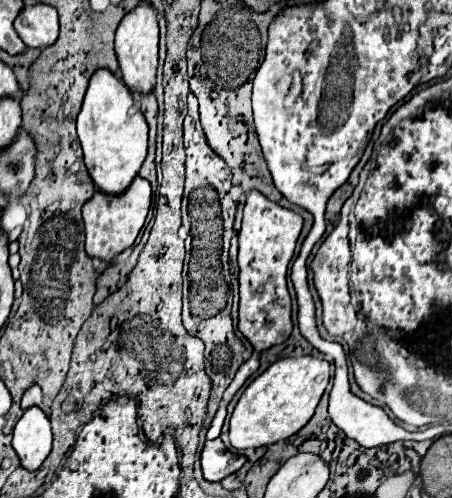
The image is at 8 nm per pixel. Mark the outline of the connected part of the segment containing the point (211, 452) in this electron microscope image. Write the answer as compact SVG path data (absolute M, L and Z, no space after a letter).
M221 438L213 442L205 442L201 452L201 470L203 478L209 482L221 482L225 476L237 472L247 462L245 456L233 454L225 448Z

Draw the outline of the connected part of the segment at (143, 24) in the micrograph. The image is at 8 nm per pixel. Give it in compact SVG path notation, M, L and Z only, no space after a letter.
M141 2L125 20L121 20L115 34L115 52L119 60L119 74L125 86L135 94L143 96L153 92L155 74L157 74L157 42L159 42L159 26L157 14L149 2Z

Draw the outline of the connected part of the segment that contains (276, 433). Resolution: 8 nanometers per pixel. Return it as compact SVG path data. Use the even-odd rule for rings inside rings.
M299 356L277 360L243 390L229 422L231 446L243 452L247 448L271 446L297 434L311 420L327 384L329 362L323 358Z

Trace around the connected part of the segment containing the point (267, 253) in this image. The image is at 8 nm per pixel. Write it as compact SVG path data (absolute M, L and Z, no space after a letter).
M251 192L243 210L238 236L239 332L251 342L255 354L281 344L291 334L291 296L287 292L287 268L295 252L303 218L293 210L267 200L261 192Z

